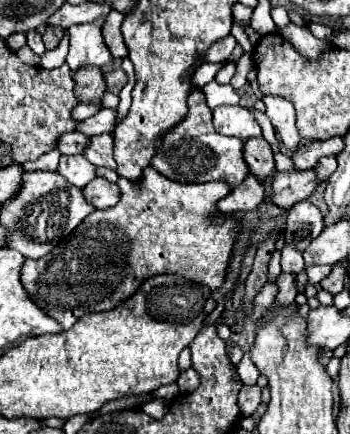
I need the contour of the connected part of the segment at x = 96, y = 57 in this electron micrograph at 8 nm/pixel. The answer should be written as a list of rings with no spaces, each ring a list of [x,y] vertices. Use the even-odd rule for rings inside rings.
[[[100,17],[92,23],[80,23],[68,29],[70,53],[66,57],[66,63],[72,69],[72,73],[86,65],[106,67],[112,61],[110,51],[102,39],[102,21],[104,19]]]

